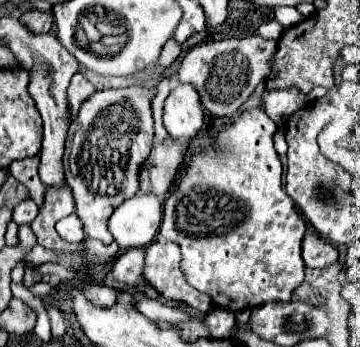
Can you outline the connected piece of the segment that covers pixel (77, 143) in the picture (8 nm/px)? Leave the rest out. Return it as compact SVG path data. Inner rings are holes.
M126 87L108 89L90 95L70 125L64 153L66 183L76 199L76 213L84 225L88 239L100 239L112 243L108 231L108 219L112 211L138 191L140 167L152 151L154 121L150 101L154 91L148 87Z

